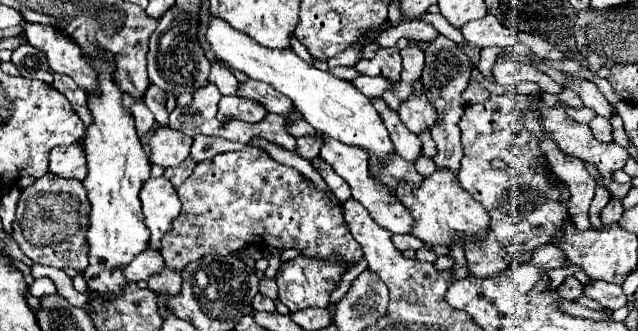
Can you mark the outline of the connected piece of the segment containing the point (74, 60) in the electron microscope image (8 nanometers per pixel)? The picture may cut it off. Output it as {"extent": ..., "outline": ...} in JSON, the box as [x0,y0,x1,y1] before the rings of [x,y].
{"extent":[23,22,97,92],"outline":[[[27,22],[23,28],[29,38],[29,44],[47,54],[47,62],[51,70],[71,76],[83,90],[89,92],[97,90],[97,82],[95,82],[97,74],[83,60],[81,56],[83,52],[69,36],[61,34],[55,26],[45,26],[35,22]]]}

